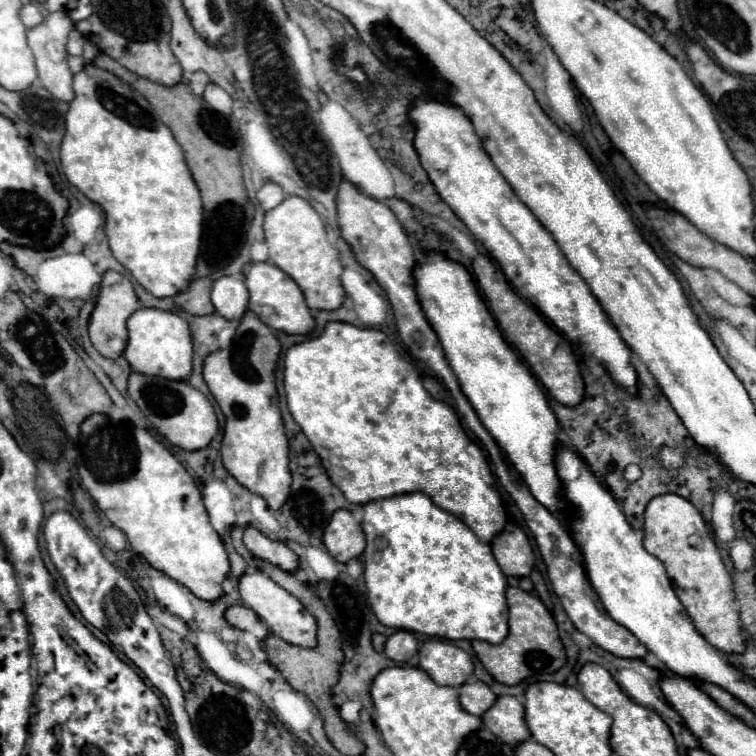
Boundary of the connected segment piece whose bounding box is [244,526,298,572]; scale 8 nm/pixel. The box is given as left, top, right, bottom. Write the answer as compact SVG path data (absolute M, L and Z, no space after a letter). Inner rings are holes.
M246 526L244 544L256 556L274 566L280 566L286 572L294 572L298 568L298 556L280 540L270 540L254 526Z

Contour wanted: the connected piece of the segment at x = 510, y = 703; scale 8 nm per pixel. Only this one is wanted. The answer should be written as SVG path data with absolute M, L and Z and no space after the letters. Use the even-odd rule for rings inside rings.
M498 696L496 702L482 714L482 724L510 746L518 746L530 738L524 722L524 704L514 696Z

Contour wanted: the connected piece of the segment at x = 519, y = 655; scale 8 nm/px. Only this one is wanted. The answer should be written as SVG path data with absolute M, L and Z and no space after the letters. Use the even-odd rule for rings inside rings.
M508 586L506 602L508 602L508 614L510 614L508 636L500 644L472 640L472 648L474 648L476 656L480 658L480 662L484 664L484 668L498 682L510 684L510 686L522 682L528 676L534 676L540 672L552 674L558 668L562 668L566 664L566 652L564 652L564 646L558 638L556 622L554 622L552 614L546 610L546 606L540 602L540 598L520 590L516 586Z

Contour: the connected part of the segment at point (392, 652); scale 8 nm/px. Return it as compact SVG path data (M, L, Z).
M398 630L392 636L388 636L386 646L384 646L384 654L392 658L394 662L406 662L416 652L418 652L418 642L414 634L406 630Z

